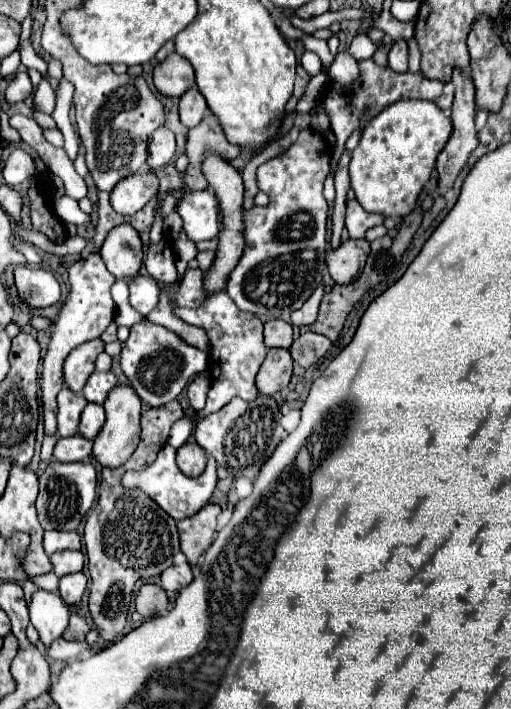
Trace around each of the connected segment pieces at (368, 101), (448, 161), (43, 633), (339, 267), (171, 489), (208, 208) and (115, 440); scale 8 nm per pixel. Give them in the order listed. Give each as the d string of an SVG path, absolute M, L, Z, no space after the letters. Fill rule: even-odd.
M364 60L364 62L360 62L360 78L358 78L356 82L352 82L344 92L342 92L340 86L332 84L332 86L328 88L324 100L322 100L324 106L326 106L326 112L328 112L330 129L334 132L334 136L336 136L336 146L330 156L330 168L334 170L337 169L348 136L350 136L364 120L370 120L370 118L364 116L364 112L374 112L374 116L376 116L382 108L386 108L386 106L390 106L390 104L394 104L394 102L398 102L398 100L402 100L402 98L436 100L436 98L442 94L442 88L444 88L442 82L438 82L438 80L428 80L428 78L424 78L420 72L416 72L416 74L414 74L414 72L398 74L398 72L394 72L394 70L390 70L390 68L380 68L380 66L376 66L374 60Z
M454 70L454 74L452 74L452 84L456 86L456 96L454 96L454 104L452 104L452 124L454 124L454 132L452 132L448 144L444 146L444 150L440 152L438 162L436 162L436 172L438 172L438 190L440 190L440 196L444 196L444 194L452 188L456 176L460 174L460 170L464 168L464 164L468 162L470 152L478 146L478 136L476 136L476 130L474 130L476 102L474 102L472 80L470 80L470 76L466 76L464 72Z
M36 590L32 592L32 600L28 604L30 622L40 634L40 640L48 646L52 640L60 638L68 626L68 606L60 598L58 592Z
M344 240L338 248L330 250L326 256L326 266L336 284L352 282L364 268L370 254L370 244L366 240Z
M166 444L160 452L158 458L154 460L154 464L150 464L148 468L140 470L140 472L132 472L128 470L122 476L122 488L124 490L142 490L150 500L154 500L168 516L172 516L174 520L182 520L188 518L192 514L196 514L200 508L204 508L214 492L216 486L216 460L210 456L206 470L198 476L198 478L188 478L184 476L178 466L176 466L176 450Z
M208 190L186 192L186 196L176 204L178 214L184 220L184 230L190 240L212 240L220 234L218 230L218 198Z
M118 384L108 394L108 400L104 402L104 410L106 410L106 424L102 426L102 430L98 432L98 436L94 440L92 456L100 466L118 468L132 456L132 452L136 450L136 446L140 442L140 410L142 410L142 402L136 396L136 392L132 392L130 386L120 386Z

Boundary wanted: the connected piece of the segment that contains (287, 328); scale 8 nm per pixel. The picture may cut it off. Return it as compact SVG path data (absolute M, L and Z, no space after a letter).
M268 320L264 324L264 344L268 348L290 348L292 326L284 320Z

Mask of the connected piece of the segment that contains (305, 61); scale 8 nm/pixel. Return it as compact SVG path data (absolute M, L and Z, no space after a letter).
M305 51L303 54L300 64L311 76L315 76L321 71L321 62L316 53Z

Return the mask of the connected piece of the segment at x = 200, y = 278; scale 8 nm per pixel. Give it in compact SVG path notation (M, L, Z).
M190 268L180 282L180 288L176 292L176 304L178 306L188 306L188 308L198 308L204 304L208 292L204 292L204 272L200 268Z

